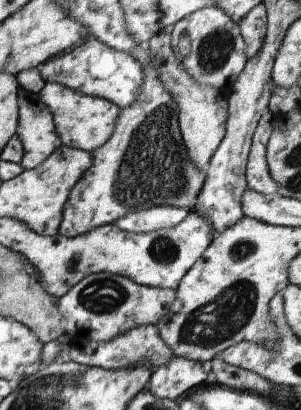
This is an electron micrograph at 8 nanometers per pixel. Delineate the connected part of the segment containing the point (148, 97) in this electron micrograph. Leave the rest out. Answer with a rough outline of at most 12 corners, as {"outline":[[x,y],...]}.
{"outline":[[144,69],[62,207],[83,235],[168,205],[200,210],[178,105]]}

